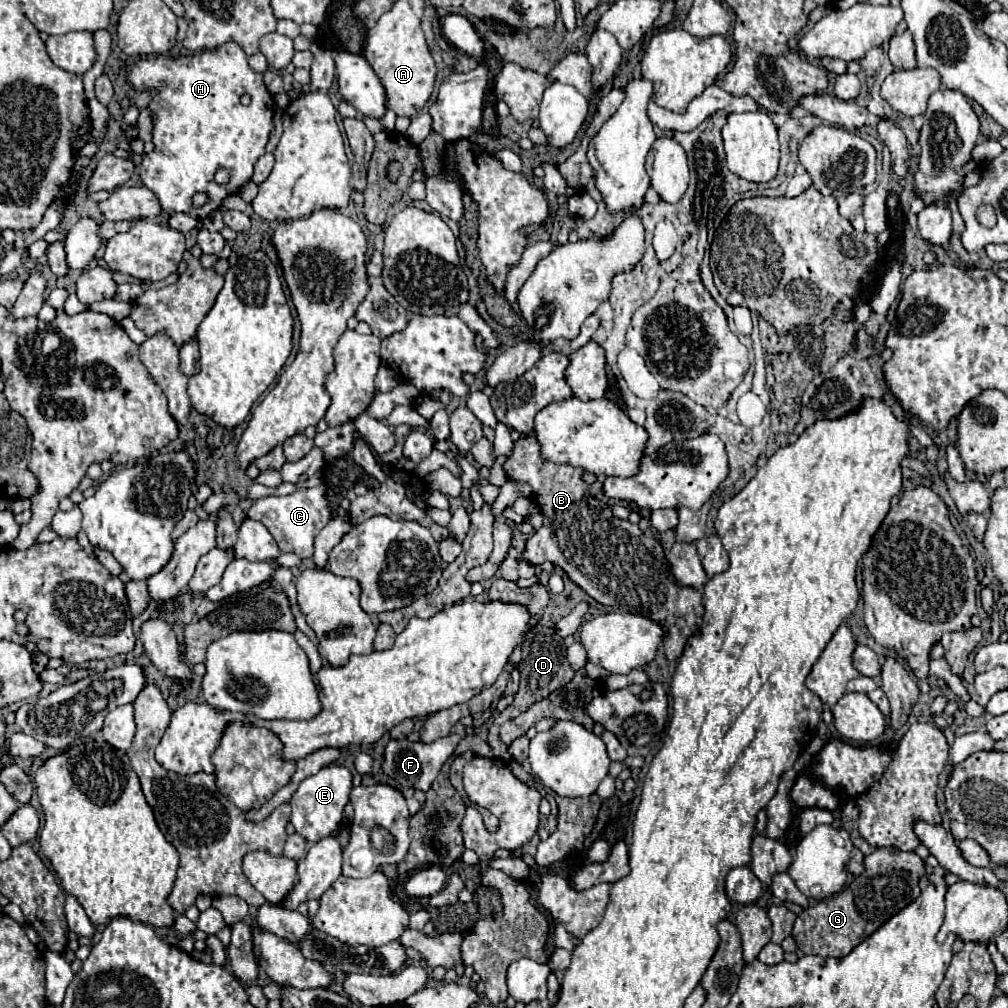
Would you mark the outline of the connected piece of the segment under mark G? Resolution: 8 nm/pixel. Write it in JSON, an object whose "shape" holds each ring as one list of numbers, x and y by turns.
{"shape":[[877,848,865,856,865,872,835,896,803,910,793,926,793,938,803,954,825,958,843,958,867,936,871,936,893,914,919,896,919,876,925,872,925,862,915,852]]}

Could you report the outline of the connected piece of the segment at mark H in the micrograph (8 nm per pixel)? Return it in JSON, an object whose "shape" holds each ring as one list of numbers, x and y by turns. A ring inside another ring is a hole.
{"shape":[[227,42,215,50,179,58,147,56,133,66,129,82,137,92,157,90,147,106,153,112,155,150,145,154,139,166,143,186,157,194,163,212,183,212,203,220,219,208,225,196,237,194,251,180,255,162,265,154,265,144,275,128,275,100,263,84,263,74,247,64,247,56,237,42],[241,94,251,96,249,106,239,102],[217,168,229,170,229,184,219,186,213,180],[199,192,207,194,209,202,195,208,193,196]]}

